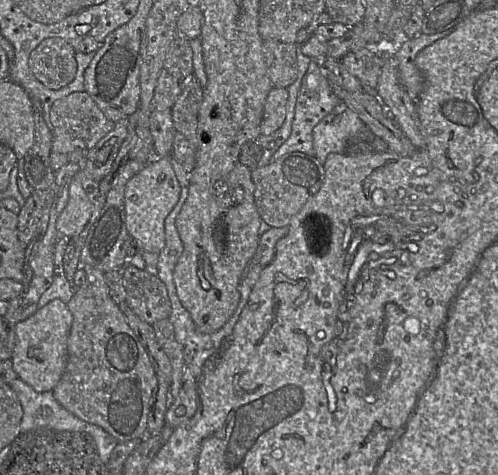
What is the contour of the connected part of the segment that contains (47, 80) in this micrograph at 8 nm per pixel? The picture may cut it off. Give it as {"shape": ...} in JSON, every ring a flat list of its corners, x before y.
{"shape":[[62,38,45,39,32,51,29,67,45,87,59,90,75,79,76,54,74,47]]}

